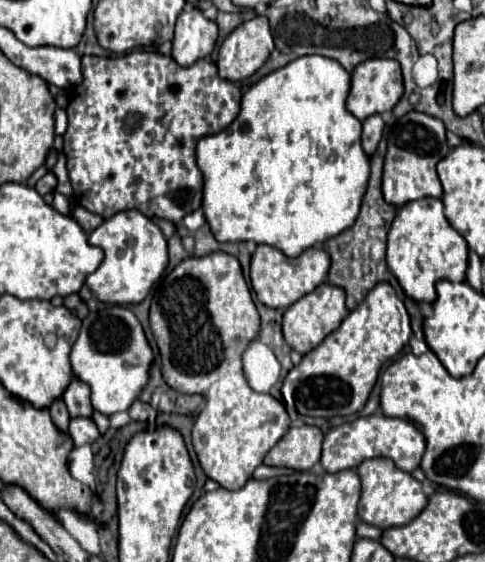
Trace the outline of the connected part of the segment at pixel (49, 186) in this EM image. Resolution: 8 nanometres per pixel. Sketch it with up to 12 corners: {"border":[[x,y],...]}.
{"border":[[47,174],[35,184],[41,196],[55,192],[57,176]]}

